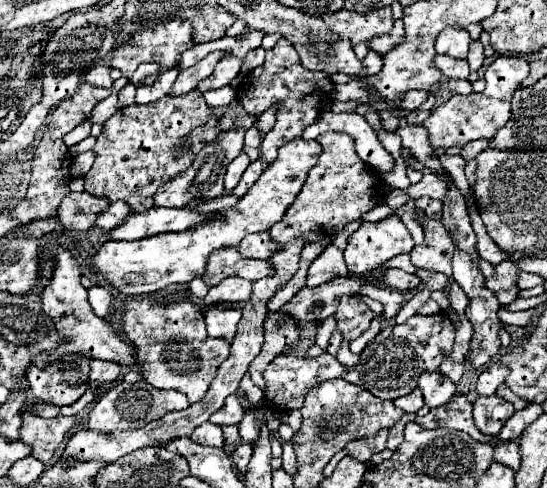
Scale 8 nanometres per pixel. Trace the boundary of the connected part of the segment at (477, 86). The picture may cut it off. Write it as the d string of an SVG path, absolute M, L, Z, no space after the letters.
M507 52L501 54L495 53L493 57L485 58L486 61L484 65L478 70L479 81L473 82L473 92L480 93L485 89L485 80L484 80L485 71L487 67L491 64L491 61L494 61L495 59L497 59L497 57L501 57L501 56L518 56L518 55L517 53L513 53L513 52Z

